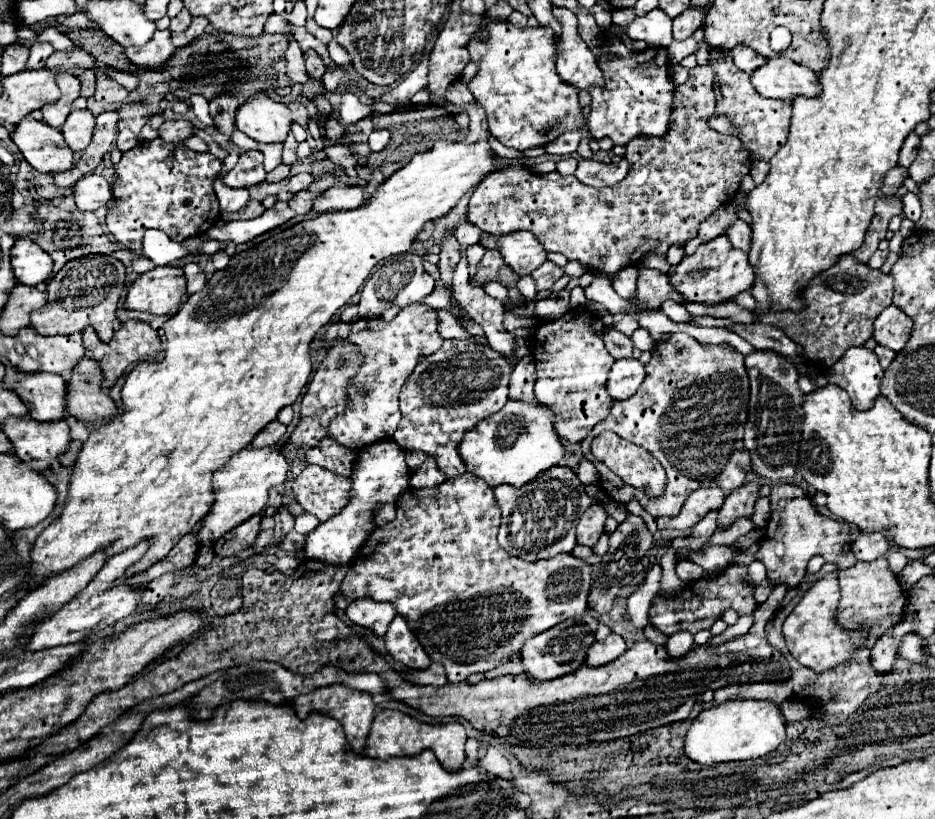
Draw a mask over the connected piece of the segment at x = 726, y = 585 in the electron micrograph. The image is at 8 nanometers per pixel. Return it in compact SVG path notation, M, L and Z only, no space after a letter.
M732 564L712 578L700 578L686 584L676 596L656 594L650 606L650 622L666 636L672 636L682 630L696 634L704 628L710 628L714 620L720 618L730 608L734 608L740 616L750 616L758 606L758 602L754 600L754 588L756 586L748 582L748 568Z

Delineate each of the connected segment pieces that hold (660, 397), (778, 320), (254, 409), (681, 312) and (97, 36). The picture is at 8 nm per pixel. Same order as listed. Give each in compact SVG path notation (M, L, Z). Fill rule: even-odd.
M676 333L669 340L657 345L657 350L646 364L646 378L638 388L638 392L628 400L620 400L620 402L616 400L608 418L596 424L590 430L590 434L582 440L584 458L598 468L598 460L590 452L590 442L594 436L598 436L604 430L612 430L618 436L646 448L664 466L668 476L668 484L664 486L664 492L660 496L644 496L644 492L628 490L626 484L618 486L614 484L614 476L610 474L610 470L604 468L598 468L600 484L608 492L608 496L616 502L624 504L630 498L638 498L642 508L650 512L654 518L676 516L682 504L686 502L686 498L698 488L718 486L728 494L744 484L746 474L750 472L750 452L744 448L742 442L744 424L748 416L748 394L750 394L750 384L744 368L744 356L738 350L734 350L728 344L700 344L688 334Z
M850 254L840 256L840 260L836 260L836 264L824 272L818 272L808 286L802 290L800 294L804 308L794 312L794 310L778 310L778 312L760 312L758 320L762 324L770 324L780 328L788 338L792 338L794 342L804 346L804 352L808 356L810 362L814 362L816 366L822 368L830 368L850 346L860 346L864 344L870 336L872 336L872 324L876 320L876 316L892 304L892 274L884 274L880 268L870 268L868 264L856 262Z
M472 102L460 108L466 108L464 112L470 118L468 138L462 142L434 144L432 150L416 154L404 168L378 184L376 192L354 210L318 214L316 218L302 220L276 232L250 250L236 252L230 258L228 268L214 272L204 290L192 294L188 302L180 306L178 314L164 322L164 358L160 362L140 362L128 374L122 388L124 414L92 430L90 438L84 442L70 476L64 512L34 542L32 568L26 580L28 590L34 590L54 574L72 568L98 548L106 548L108 556L114 556L136 546L144 538L154 538L152 554L144 554L128 568L128 576L132 576L162 560L184 534L198 528L214 504L214 472L224 468L228 458L246 448L284 406L294 404L300 396L312 372L310 342L320 328L348 304L380 260L408 252L428 220L444 216L456 206L466 190L474 188L488 172L496 170L494 152L486 144L488 124L482 106ZM208 308L246 310L232 314L216 310L214 320L210 320ZM156 376L164 378L160 398L154 384Z
M666 300L666 302L662 304L662 312L664 312L670 320L674 320L674 322L688 322L688 320L692 320L692 316L686 312L686 308L684 308L682 304L674 302L674 300Z
M82 30L82 40L74 40L90 56L98 60L98 66L112 66L124 72L134 72L136 66L124 56L124 48L116 44L110 36L104 36L100 30Z

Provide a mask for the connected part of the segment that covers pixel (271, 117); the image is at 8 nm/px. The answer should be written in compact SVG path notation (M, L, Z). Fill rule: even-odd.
M256 92L236 110L236 128L258 142L284 142L290 132L290 110L264 92Z

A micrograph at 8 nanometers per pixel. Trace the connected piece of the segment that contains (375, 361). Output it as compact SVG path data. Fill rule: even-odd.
M412 304L404 310L400 310L396 314L396 318L392 322L384 322L382 318L372 318L372 320L356 320L356 322L334 322L330 324L328 332L324 334L326 338L326 348L332 346L338 338L344 338L352 344L356 344L360 348L360 352L366 356L366 362L362 364L360 372L352 378L352 386L348 388L348 406L344 410L344 414L336 416L330 424L330 436L346 446L346 448L362 448L366 444L372 444L376 440L388 440L392 438L392 434L396 432L398 428L398 422L400 422L400 410L398 410L398 394L400 394L400 388L404 384L404 380L412 374L414 366L418 364L418 356L428 356L432 352L436 352L440 346L442 346L442 336L438 332L438 312L426 304Z

